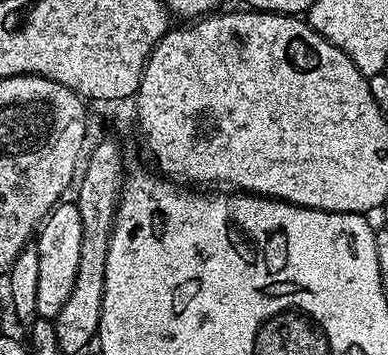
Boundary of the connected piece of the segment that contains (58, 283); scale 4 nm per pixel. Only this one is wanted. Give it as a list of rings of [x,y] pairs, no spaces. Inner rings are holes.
[[[76,202],[58,203],[41,224],[35,239],[35,246],[39,253],[39,289],[35,305],[40,318],[56,319],[67,297],[71,297],[71,289],[75,285],[75,273],[79,269],[81,241],[83,241],[83,221],[79,221],[79,209]]]

